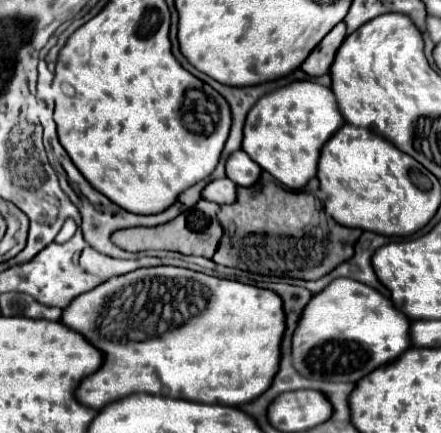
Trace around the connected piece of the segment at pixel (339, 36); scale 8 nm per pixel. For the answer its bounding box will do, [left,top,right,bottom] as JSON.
[302,21,346,77]

